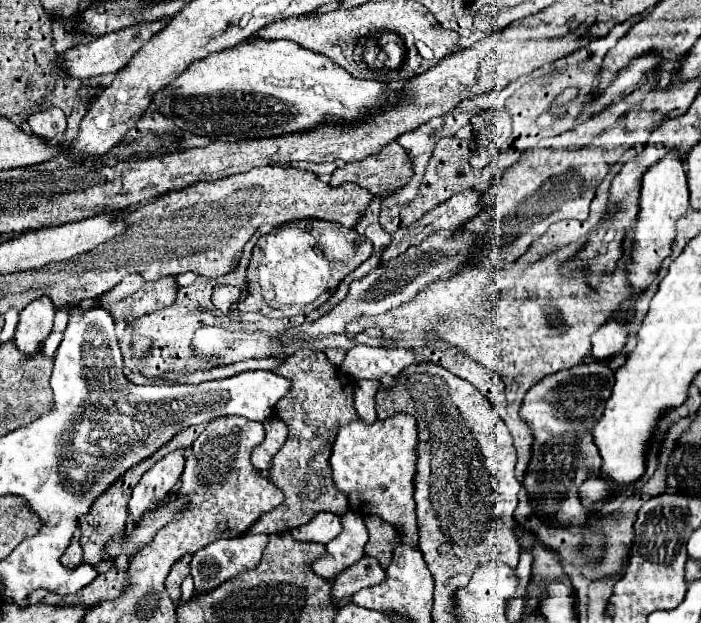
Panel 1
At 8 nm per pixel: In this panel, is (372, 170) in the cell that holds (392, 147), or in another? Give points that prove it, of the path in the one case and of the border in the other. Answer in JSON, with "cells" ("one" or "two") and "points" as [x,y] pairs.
{"cells":"one","points":[[381,166]]}

